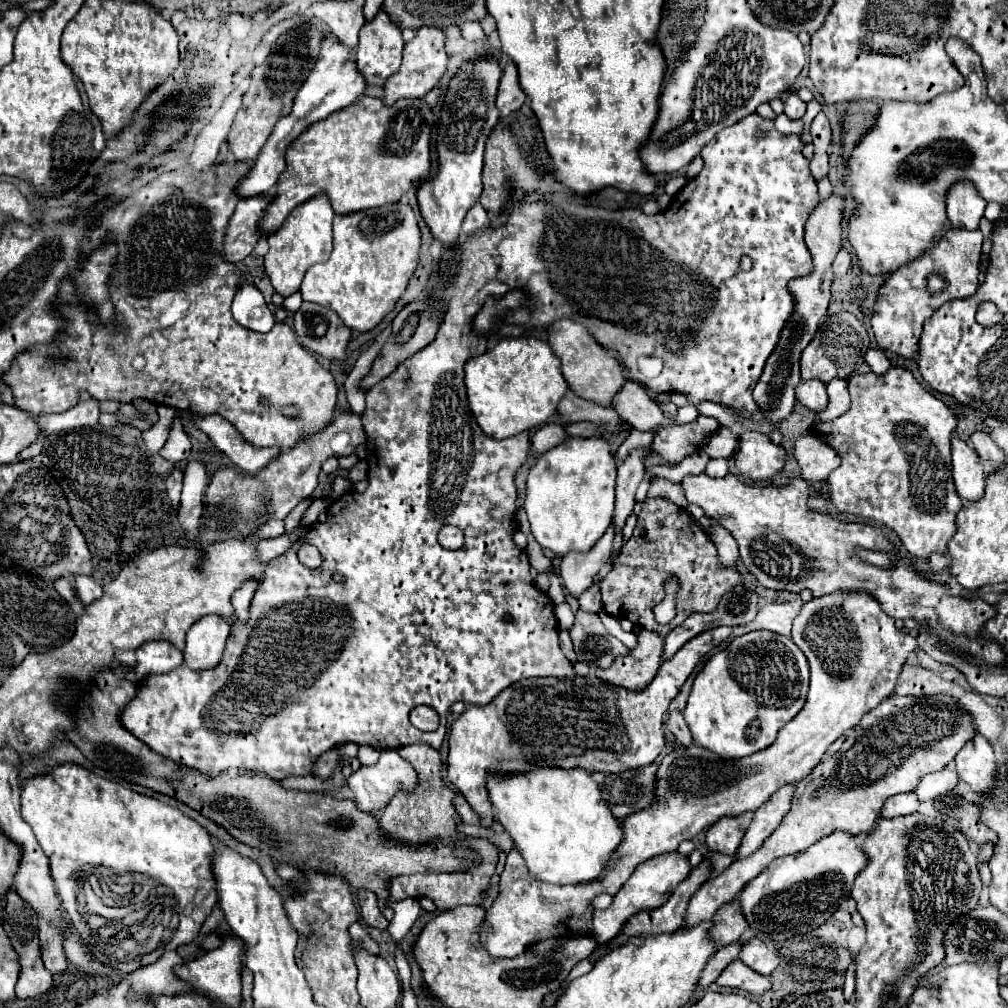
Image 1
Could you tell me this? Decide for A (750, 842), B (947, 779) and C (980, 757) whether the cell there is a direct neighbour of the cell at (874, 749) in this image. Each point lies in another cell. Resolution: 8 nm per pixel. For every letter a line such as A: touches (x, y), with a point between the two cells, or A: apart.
A: touches (774, 829)
B: touches (930, 773)
C: touches (963, 746)

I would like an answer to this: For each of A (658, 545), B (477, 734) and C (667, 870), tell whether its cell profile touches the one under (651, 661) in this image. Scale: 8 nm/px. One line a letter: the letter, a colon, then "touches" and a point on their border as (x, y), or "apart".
A: touches (653, 631)
B: touches (624, 687)
C: apart

